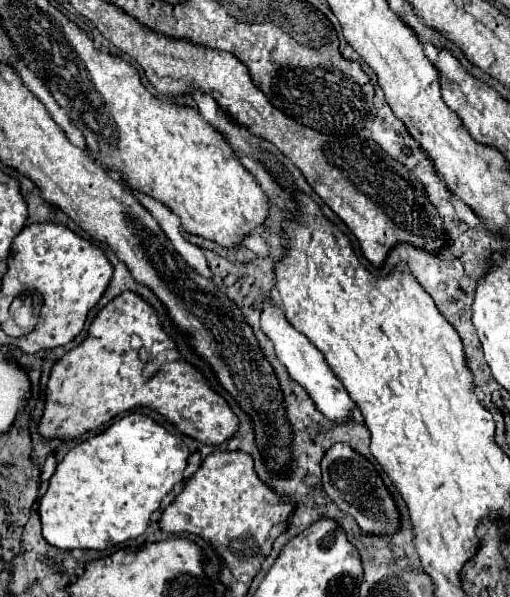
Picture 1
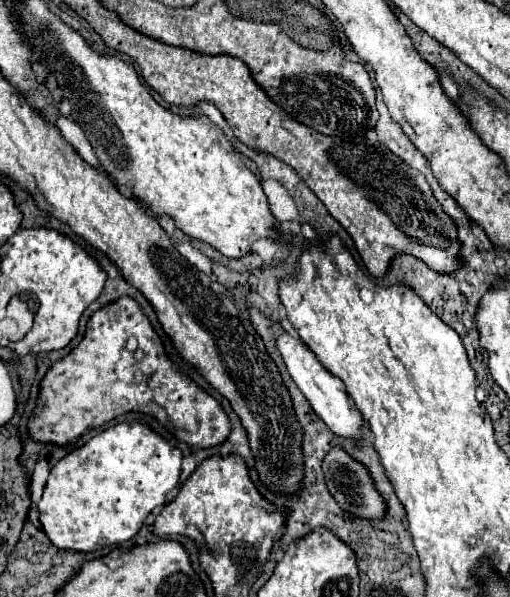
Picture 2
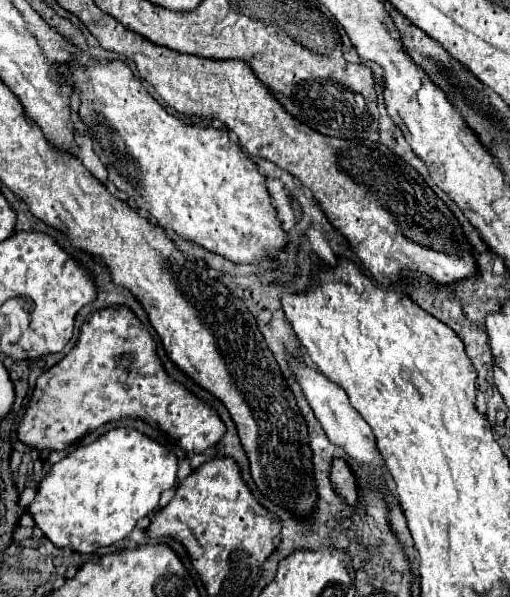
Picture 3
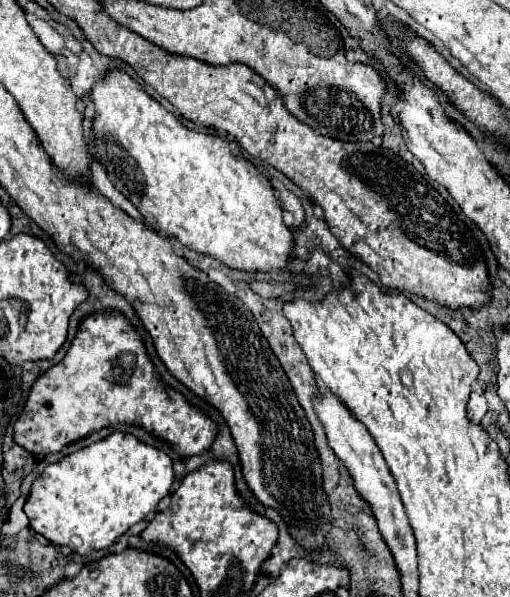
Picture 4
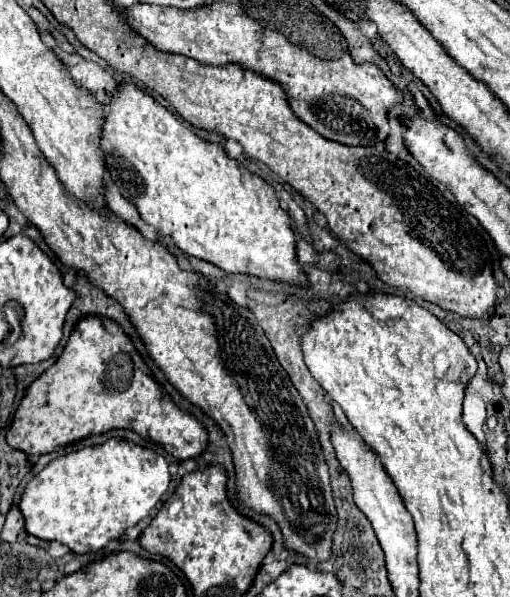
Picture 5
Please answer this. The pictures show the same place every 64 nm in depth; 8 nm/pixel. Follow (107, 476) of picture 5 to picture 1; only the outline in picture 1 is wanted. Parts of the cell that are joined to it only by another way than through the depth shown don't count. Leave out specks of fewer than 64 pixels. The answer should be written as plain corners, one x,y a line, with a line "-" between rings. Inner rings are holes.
132,412
120,418
104,432
74,446
58,464
54,476
50,478
46,494
40,498
40,508
38,508
44,540
50,546
62,550
74,550
74,548
106,550
126,540
142,536
150,524
152,512
160,508
162,498
178,482
184,480
188,456
190,456
188,446
182,446
180,438
168,434
164,426
160,426
154,418
140,412

